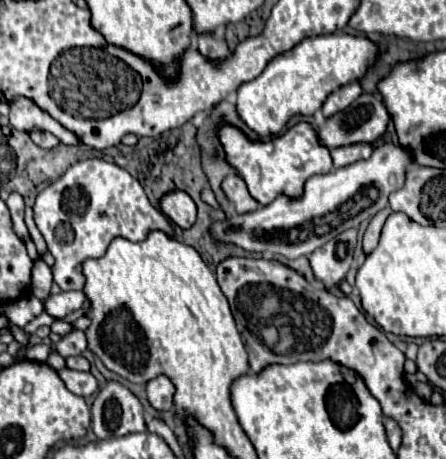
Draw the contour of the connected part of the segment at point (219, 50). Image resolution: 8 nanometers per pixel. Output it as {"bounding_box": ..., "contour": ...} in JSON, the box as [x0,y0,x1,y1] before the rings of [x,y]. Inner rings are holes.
{"bounding_box":[199,34,229,60],"contour":[[[199,34],[199,52],[203,54],[205,60],[225,60],[229,56],[229,48],[225,40],[217,40],[211,34]]]}

